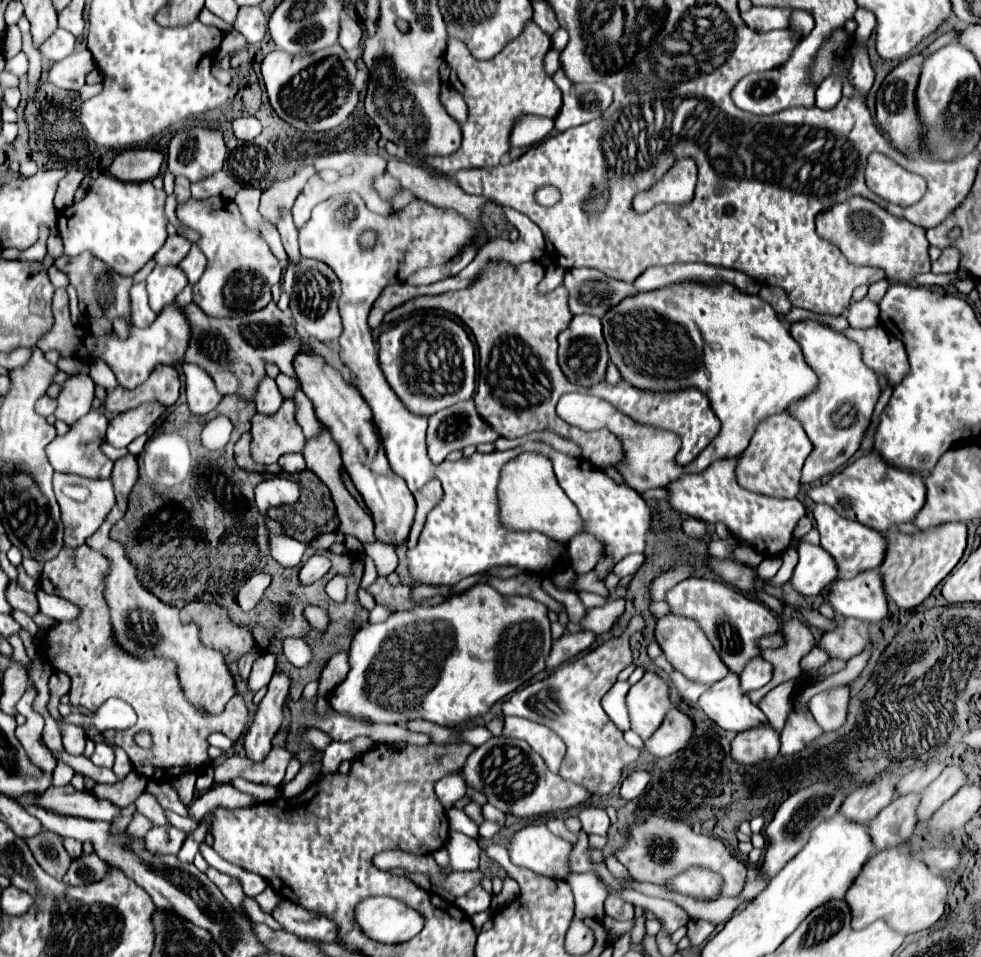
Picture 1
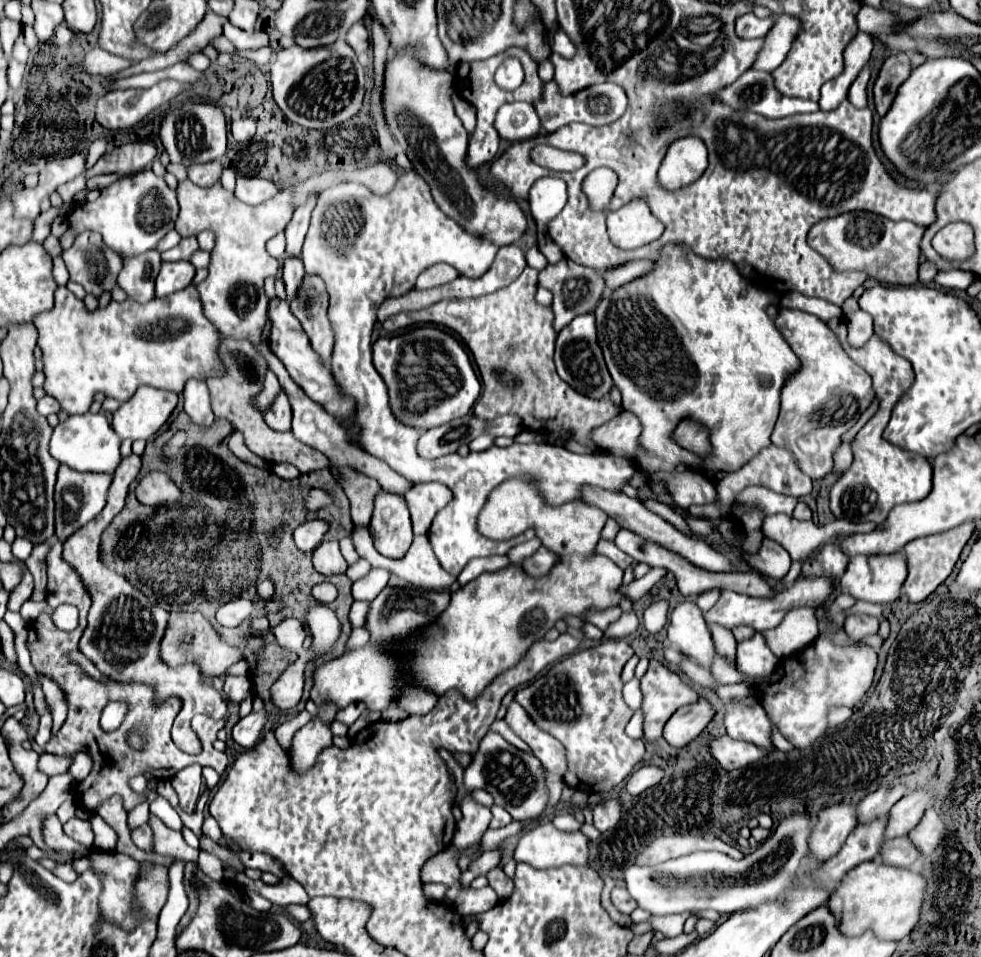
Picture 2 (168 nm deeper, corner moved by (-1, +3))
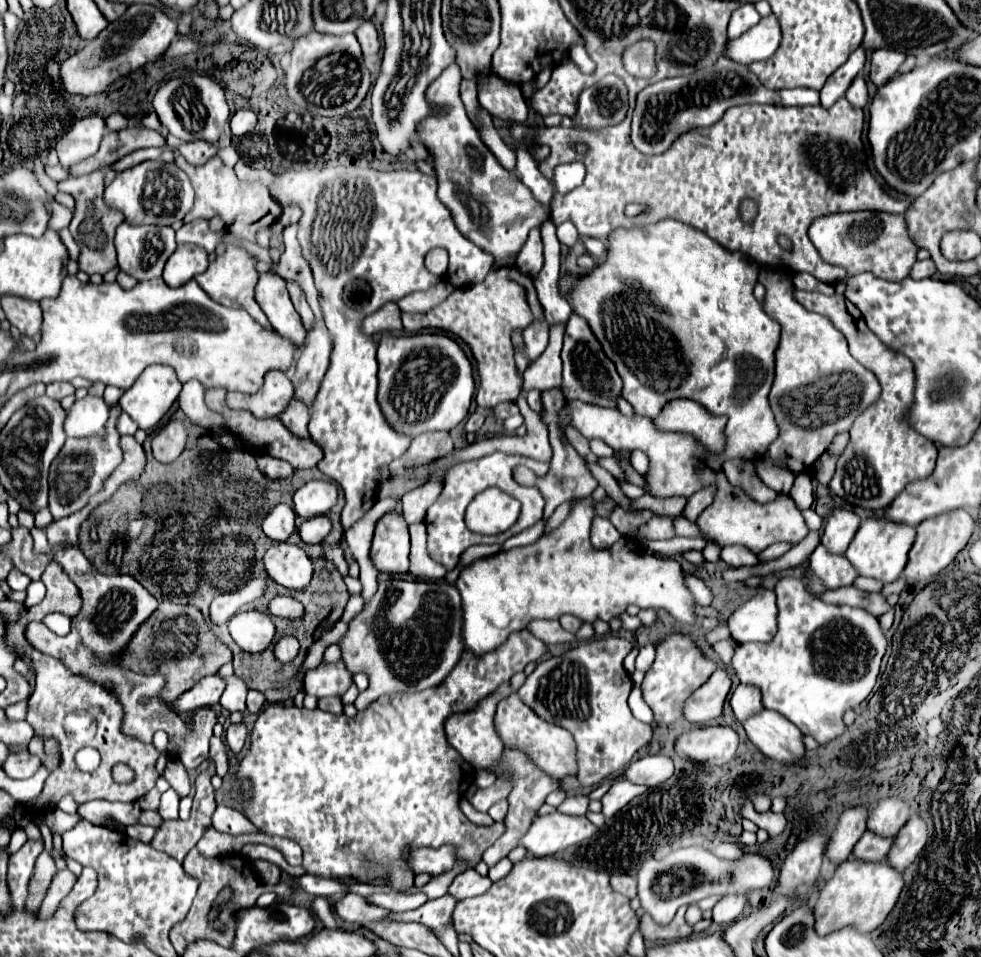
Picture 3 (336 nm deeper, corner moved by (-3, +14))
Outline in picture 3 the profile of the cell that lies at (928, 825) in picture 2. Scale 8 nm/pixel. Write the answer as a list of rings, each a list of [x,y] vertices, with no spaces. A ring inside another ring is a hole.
[[[912,816],[902,830],[894,838],[894,846],[888,854],[888,862],[896,866],[896,870],[904,870],[914,862],[928,840],[928,826],[920,816]]]

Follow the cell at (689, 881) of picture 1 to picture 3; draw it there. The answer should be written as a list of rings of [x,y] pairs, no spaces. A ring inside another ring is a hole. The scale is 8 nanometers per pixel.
[[[688,846],[670,852],[656,860],[648,858],[636,872],[638,898],[642,908],[658,924],[668,924],[682,904],[700,902],[706,896],[748,896],[756,890],[770,890],[774,886],[772,860],[762,852],[744,852],[738,860],[726,860],[702,846]]]

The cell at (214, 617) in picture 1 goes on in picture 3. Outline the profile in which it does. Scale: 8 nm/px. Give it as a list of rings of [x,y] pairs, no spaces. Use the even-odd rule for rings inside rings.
[[[162,602],[156,614],[152,614],[152,618],[140,626],[136,638],[132,638],[132,650],[128,650],[128,658],[124,658],[124,666],[136,672],[160,672],[168,678],[162,690],[164,700],[176,700],[200,678],[216,674],[218,668],[226,662],[232,662],[232,652],[214,636],[202,612],[194,606],[180,606],[174,602]]]

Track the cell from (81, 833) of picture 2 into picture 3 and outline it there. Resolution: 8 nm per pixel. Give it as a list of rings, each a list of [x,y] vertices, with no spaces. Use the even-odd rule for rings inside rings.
[[[54,810],[54,814],[48,818],[48,826],[50,826],[52,832],[62,834],[62,832],[74,828],[76,824],[80,824],[82,820],[84,820],[84,818],[82,818],[80,814],[66,814],[66,812],[62,812],[62,810]]]

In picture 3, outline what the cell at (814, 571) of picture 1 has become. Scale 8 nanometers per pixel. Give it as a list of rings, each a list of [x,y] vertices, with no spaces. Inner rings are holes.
[[[836,510],[834,514],[828,516],[822,534],[822,544],[830,554],[844,554],[858,528],[860,528],[860,518],[854,512]]]

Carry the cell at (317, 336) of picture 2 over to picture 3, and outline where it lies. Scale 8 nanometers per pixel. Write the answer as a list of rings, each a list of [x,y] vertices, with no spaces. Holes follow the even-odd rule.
[[[316,320],[312,330],[308,332],[304,350],[298,354],[298,362],[292,374],[288,374],[288,378],[294,384],[296,398],[300,398],[304,404],[314,400],[320,382],[328,370],[330,352],[332,352],[332,336],[324,326],[324,320]]]

